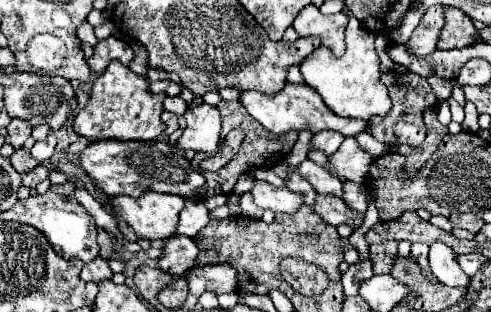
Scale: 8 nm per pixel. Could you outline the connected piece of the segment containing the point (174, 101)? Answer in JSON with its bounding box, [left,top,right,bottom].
[163,97,187,117]

